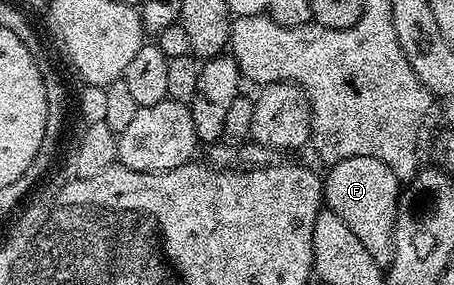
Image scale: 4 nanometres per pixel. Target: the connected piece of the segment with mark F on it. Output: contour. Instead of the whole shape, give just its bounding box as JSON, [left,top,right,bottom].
[323,157,401,267]

